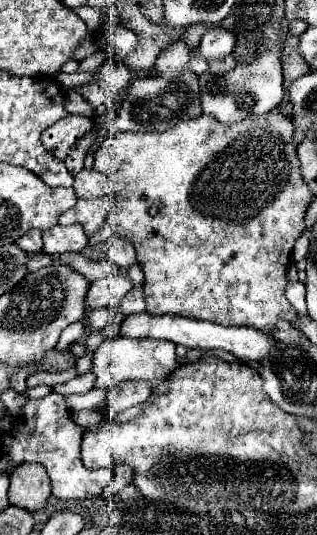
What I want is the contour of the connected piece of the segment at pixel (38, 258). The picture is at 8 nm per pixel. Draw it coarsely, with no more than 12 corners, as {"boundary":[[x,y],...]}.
{"boundary":[[44,252],[28,254],[28,272],[54,264]]}

